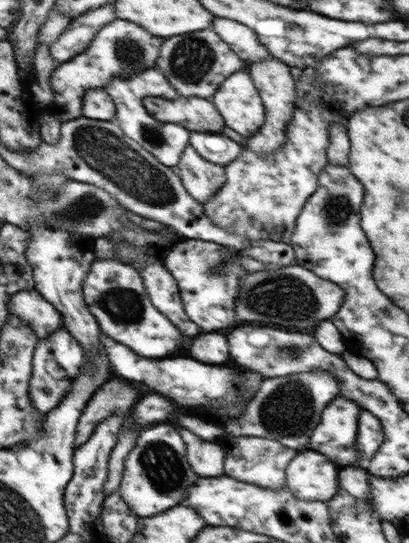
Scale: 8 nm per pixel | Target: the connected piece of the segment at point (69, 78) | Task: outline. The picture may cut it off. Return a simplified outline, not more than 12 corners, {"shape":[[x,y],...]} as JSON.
{"shape":[[127,20],[101,26],[60,63],[47,109],[82,117],[89,88],[156,67],[163,38]]}

